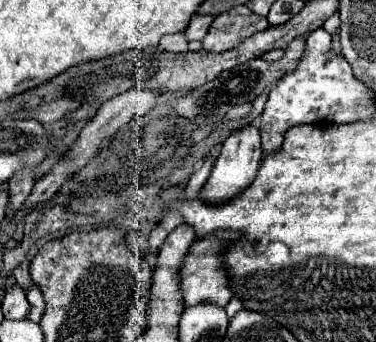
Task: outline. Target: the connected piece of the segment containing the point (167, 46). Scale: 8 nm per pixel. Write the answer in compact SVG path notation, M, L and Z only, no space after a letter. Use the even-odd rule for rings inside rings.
M171 33L171 35L163 35L159 47L163 51L173 51L173 53L185 53L187 51L187 39L183 33Z

